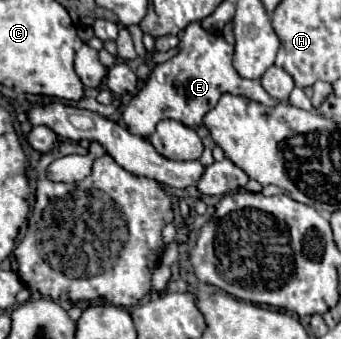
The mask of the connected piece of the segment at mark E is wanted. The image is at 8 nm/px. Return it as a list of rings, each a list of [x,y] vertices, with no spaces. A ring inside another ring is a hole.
[[[191,22],[179,42],[179,52],[163,64],[157,64],[147,80],[147,84],[131,98],[123,110],[123,120],[127,128],[137,136],[149,136],[155,132],[157,122],[169,118],[183,122],[185,126],[203,126],[203,114],[213,110],[223,94],[253,98],[259,104],[275,106],[277,100],[271,98],[259,80],[249,80],[239,76],[233,68],[235,48],[225,42],[221,34],[207,32],[199,22]]]

